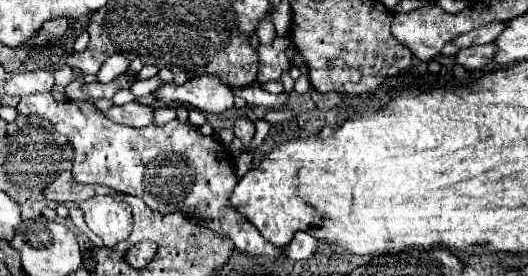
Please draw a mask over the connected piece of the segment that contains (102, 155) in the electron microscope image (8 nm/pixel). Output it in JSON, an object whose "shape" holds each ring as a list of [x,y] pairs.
{"shape":[[[50,93],[44,95],[26,95],[18,103],[18,113],[22,115],[38,115],[48,119],[54,129],[68,137],[68,141],[74,147],[74,167],[72,167],[72,179],[74,183],[82,185],[104,185],[114,189],[116,193],[136,195],[150,209],[158,209],[160,213],[174,213],[174,209],[182,209],[186,217],[192,221],[198,221],[198,225],[206,225],[208,229],[214,229],[220,237],[230,237],[234,243],[234,249],[246,255],[264,255],[278,259],[282,255],[282,249],[270,245],[254,225],[250,225],[240,213],[236,213],[230,207],[230,193],[234,185],[238,183],[238,177],[234,173],[234,163],[226,147],[216,137],[204,137],[196,127],[184,125],[178,119],[166,123],[166,125],[148,125],[142,129],[118,125],[110,121],[94,103],[88,101],[56,101]]]}

